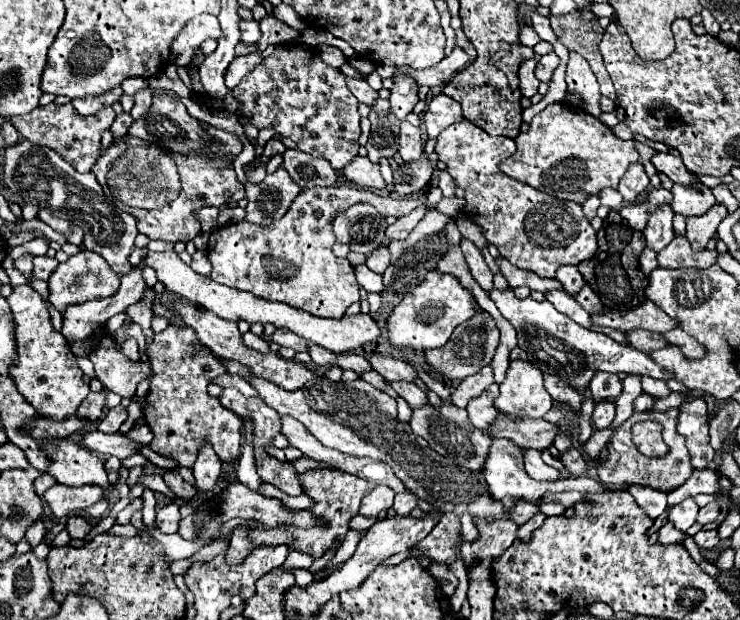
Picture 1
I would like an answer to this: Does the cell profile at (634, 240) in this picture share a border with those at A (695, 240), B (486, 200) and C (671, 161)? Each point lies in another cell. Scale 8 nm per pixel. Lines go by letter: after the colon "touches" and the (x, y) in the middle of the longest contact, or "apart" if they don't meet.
A: apart
B: touches (595, 251)
C: apart

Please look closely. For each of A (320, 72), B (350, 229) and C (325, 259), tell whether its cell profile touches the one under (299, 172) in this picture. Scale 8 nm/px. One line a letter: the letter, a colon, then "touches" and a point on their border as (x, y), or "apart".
A: touches (320, 156)
B: apart
C: touches (320, 185)

